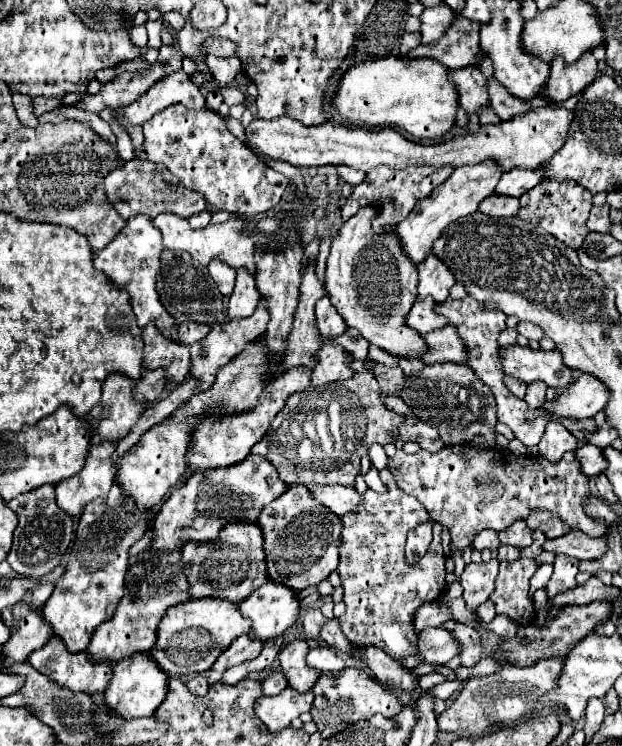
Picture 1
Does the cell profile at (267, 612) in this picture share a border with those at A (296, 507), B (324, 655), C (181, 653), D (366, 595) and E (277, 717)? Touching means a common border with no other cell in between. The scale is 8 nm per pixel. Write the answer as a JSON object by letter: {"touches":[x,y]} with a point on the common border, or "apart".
{"A":{"touches":[283,584]},"B":"apart","C":{"touches":[245,616]},"D":"apart","E":"apart"}

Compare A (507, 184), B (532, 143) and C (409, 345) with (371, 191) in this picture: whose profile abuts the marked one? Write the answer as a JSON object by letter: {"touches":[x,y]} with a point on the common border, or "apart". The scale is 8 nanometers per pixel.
{"A":"apart","B":{"touches":[410,166]},"C":{"touches":[372,218]}}

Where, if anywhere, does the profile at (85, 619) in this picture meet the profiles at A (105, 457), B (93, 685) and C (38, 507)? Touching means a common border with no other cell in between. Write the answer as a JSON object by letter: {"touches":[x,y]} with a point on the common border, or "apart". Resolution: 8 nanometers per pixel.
{"A":{"touches":[96,498]},"B":{"touches":[67,647]},"C":{"touches":[71,542]}}

